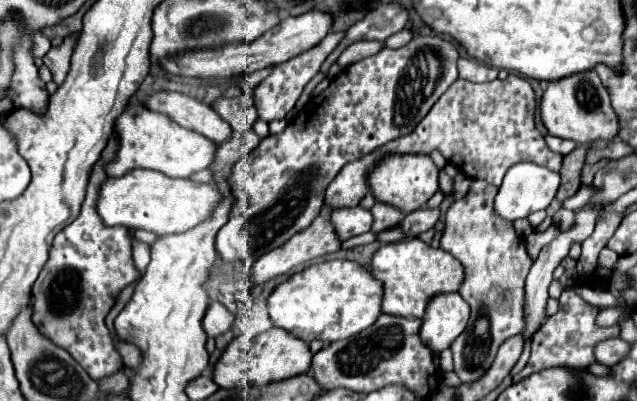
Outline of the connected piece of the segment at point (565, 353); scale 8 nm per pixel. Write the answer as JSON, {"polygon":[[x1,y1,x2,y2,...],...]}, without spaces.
{"polygon":[[564,288,562,296,560,296,558,312,554,316,550,316,542,324,542,328,534,334,532,346,530,346,530,360,524,366,524,370,520,374,516,374,512,380,520,382,522,378,526,378,534,372,540,372,544,368,552,368,552,366,588,368,590,364,594,364,596,362,596,358,594,358,596,344,604,342,608,338,618,338,620,336,620,326,610,326,610,328,596,326,598,312,600,312,600,308,582,300,582,296,578,294,576,288]]}

